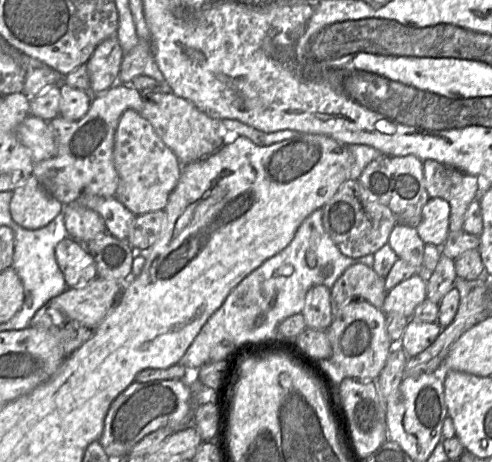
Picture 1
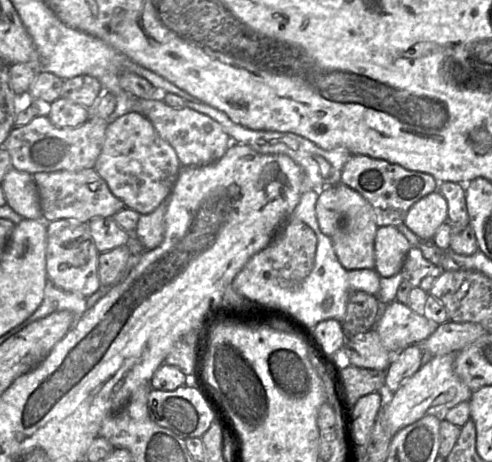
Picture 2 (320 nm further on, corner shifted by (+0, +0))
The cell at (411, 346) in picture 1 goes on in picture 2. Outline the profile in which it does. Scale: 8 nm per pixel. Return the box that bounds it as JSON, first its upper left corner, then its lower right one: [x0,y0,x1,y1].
[385,344,423,393]

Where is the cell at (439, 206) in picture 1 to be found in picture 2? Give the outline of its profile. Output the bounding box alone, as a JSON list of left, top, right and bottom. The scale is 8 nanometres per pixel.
[403,190,447,239]

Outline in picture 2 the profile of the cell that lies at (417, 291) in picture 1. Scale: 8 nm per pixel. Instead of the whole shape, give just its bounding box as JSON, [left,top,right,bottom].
[384,353,473,437]

